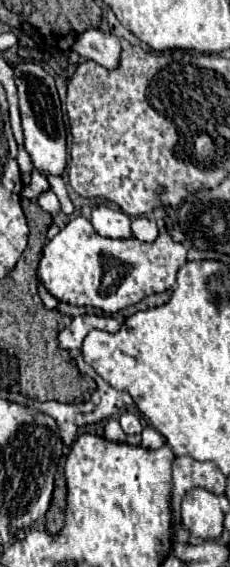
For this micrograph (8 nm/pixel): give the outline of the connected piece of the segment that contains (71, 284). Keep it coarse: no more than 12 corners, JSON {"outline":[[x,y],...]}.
{"outline":[[71,219],[43,247],[39,281],[107,313],[171,291],[187,249],[109,239]]}

